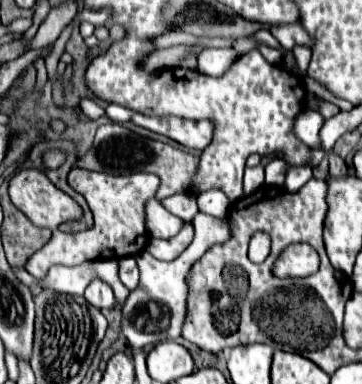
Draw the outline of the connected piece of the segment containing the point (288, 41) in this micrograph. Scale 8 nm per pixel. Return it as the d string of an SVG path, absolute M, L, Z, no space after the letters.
M295 22L295 24L277 24L271 28L271 34L279 40L279 44L287 50L291 50L293 46L307 46L311 48L313 46L313 38L309 38L307 30Z

